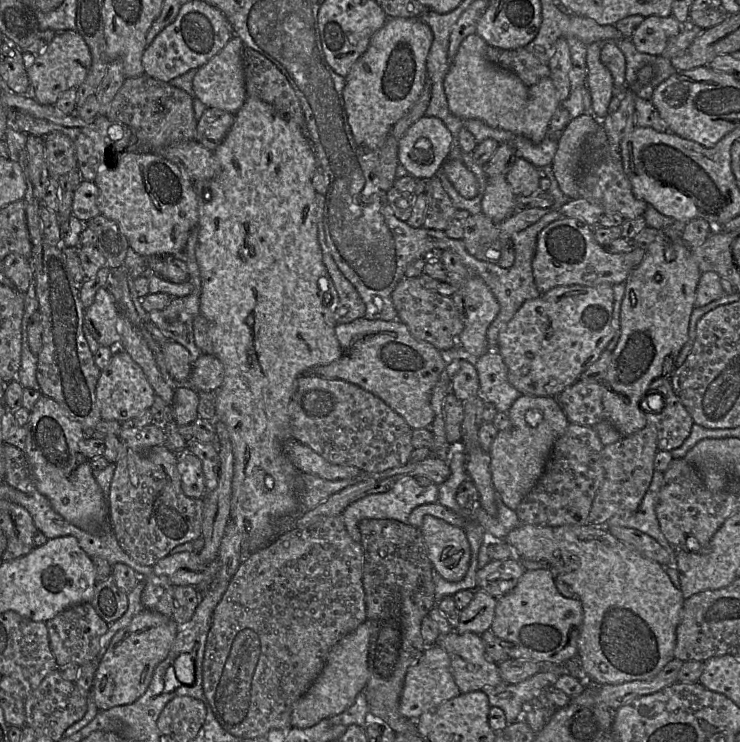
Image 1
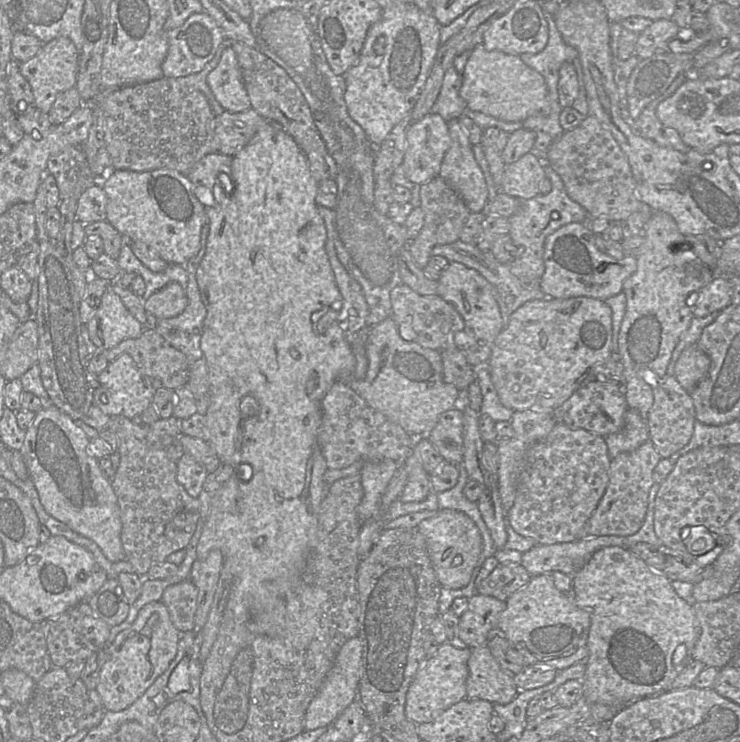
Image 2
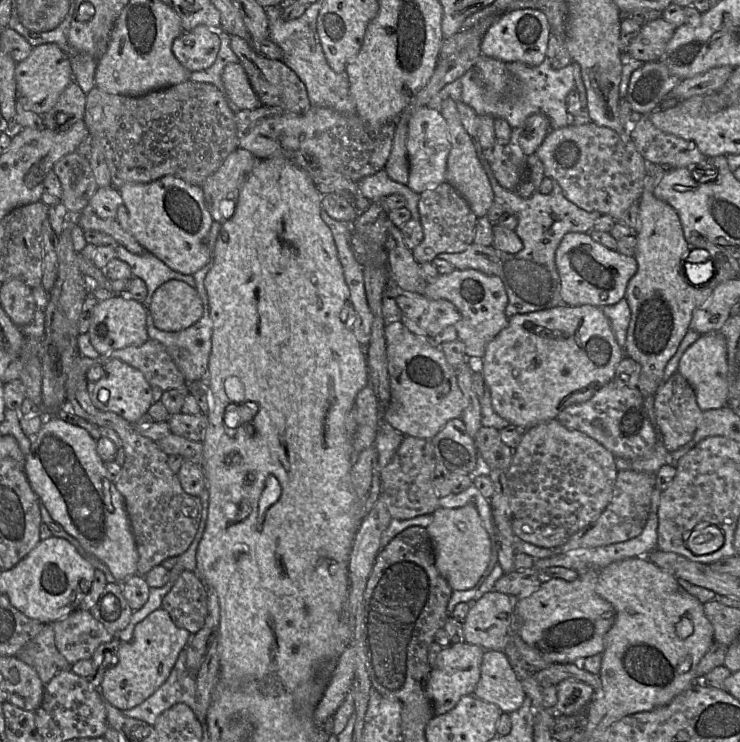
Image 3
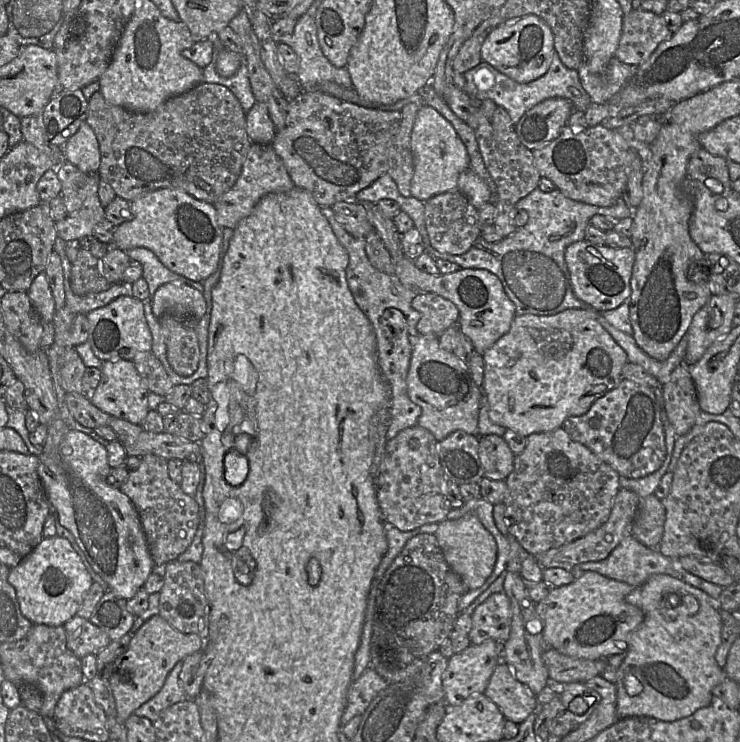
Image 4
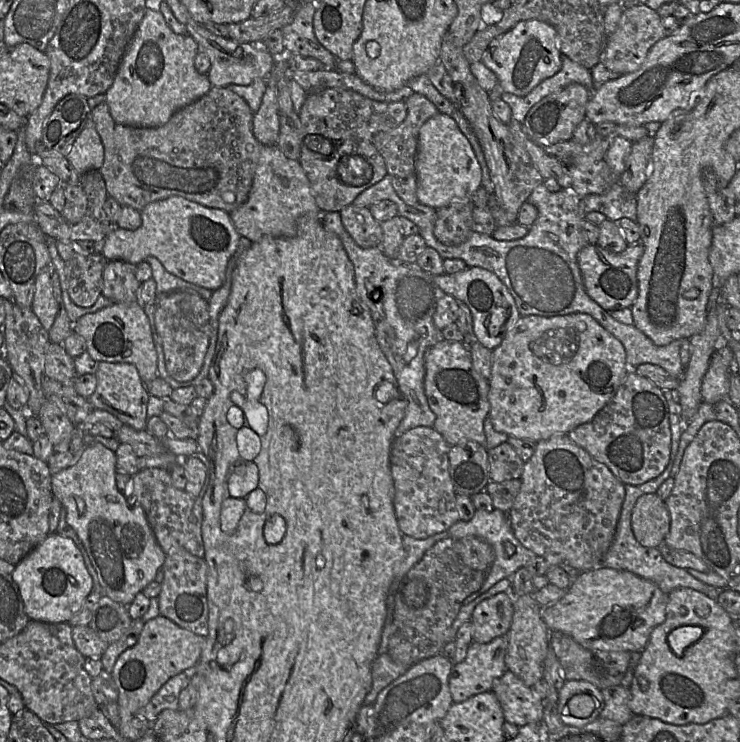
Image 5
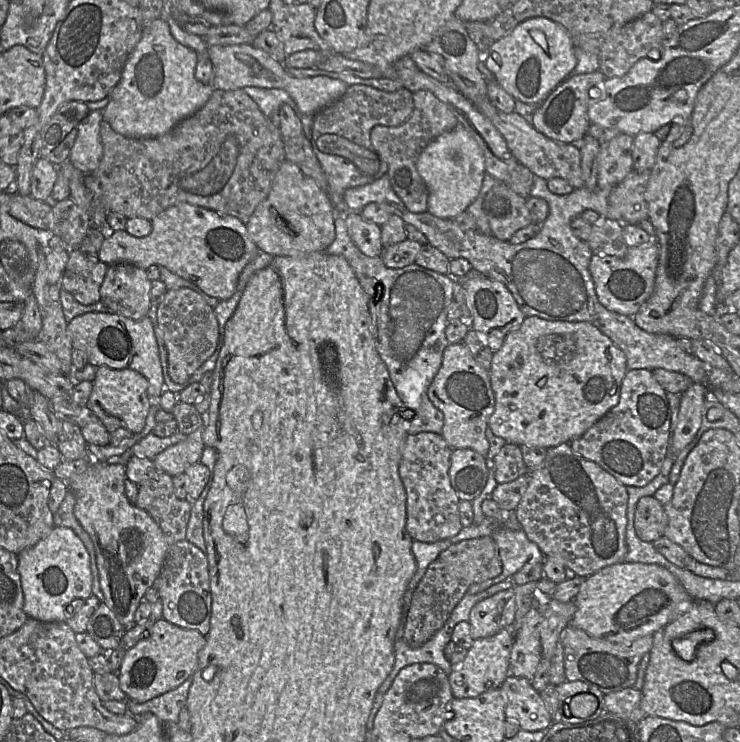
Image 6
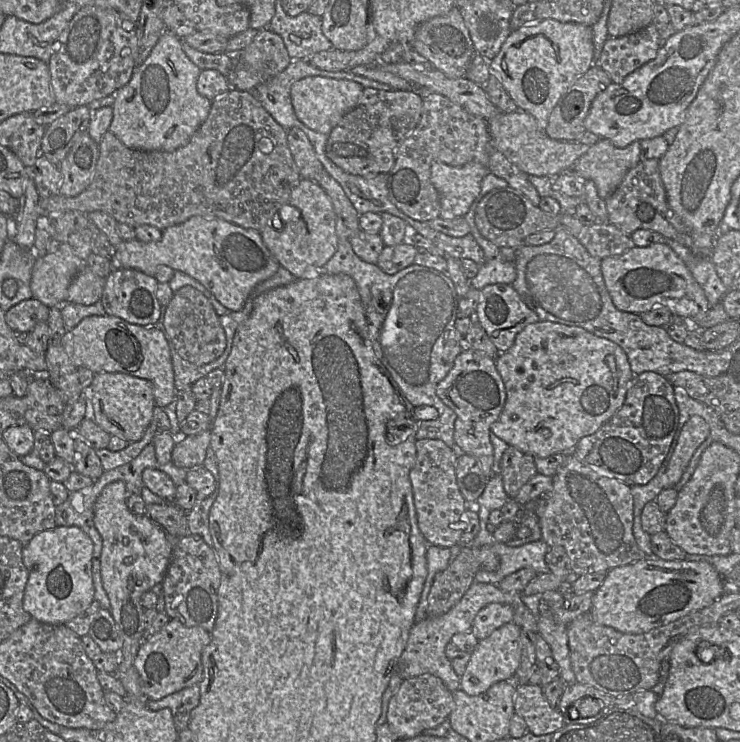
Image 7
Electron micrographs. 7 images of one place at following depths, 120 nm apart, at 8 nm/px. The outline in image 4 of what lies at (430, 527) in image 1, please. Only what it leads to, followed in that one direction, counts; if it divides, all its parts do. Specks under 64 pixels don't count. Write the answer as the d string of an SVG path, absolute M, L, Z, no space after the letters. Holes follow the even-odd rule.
M467 513L461 518L445 519L434 533L444 558L452 570L459 575L469 590L483 585L491 575L497 559L497 543L478 517Z

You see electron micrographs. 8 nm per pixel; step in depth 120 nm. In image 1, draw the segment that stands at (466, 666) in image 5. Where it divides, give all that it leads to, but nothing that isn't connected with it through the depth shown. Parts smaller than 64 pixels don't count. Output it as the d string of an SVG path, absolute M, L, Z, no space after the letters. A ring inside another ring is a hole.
M440 646L425 647L420 657L408 668L399 700L399 713L413 721L421 714L460 694L452 672L448 653Z

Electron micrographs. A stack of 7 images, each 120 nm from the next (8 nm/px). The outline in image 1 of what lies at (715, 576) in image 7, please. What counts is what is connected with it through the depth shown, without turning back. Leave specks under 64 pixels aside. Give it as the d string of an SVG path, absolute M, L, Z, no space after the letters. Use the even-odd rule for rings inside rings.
M535 569L525 570L517 584L497 598L489 630L507 644L509 658L555 665L578 658L582 622L581 601L561 595L550 570Z

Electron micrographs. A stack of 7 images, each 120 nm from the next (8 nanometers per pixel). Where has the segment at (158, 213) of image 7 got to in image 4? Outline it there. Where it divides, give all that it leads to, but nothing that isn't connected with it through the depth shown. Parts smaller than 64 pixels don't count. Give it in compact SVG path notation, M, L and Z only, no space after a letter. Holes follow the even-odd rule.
M201 83L191 90L169 98L156 110L149 113L132 112L123 107L108 103L100 91L95 92L88 101L87 124L94 131L100 149L100 167L98 174L100 179L107 182L114 190L117 197L132 202L138 197L162 188L177 188L188 193L197 200L213 204L226 192L228 192L239 178L243 163L252 145L246 132L246 114L234 94L225 86L214 83Z

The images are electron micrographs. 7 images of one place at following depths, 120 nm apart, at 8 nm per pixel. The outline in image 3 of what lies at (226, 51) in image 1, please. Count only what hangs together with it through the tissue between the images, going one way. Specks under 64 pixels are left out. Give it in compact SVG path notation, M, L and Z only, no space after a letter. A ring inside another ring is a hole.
M240 62L225 66L222 81L226 99L230 99L240 110L253 110L262 105Z

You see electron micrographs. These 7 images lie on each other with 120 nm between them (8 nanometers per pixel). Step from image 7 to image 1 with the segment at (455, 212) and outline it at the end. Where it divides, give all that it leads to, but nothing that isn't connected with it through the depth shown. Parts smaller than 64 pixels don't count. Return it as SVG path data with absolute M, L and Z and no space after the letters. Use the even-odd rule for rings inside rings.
M424 115L399 139L399 162L416 179L434 177L447 160L455 137L437 117Z

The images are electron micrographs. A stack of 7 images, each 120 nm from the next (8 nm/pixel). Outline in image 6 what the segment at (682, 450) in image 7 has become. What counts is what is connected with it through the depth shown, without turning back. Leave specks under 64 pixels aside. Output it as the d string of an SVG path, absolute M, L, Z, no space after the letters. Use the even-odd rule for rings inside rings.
M693 382L680 395L678 424L673 437L673 455L680 453L697 434L706 396L707 385L700 382Z

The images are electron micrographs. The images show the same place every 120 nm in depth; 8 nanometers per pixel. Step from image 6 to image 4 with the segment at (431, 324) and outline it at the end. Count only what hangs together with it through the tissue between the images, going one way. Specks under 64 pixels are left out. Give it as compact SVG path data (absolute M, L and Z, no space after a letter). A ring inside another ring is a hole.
M323 207L321 212L348 253L349 263L346 277L349 289L356 304L367 316L375 332L378 364L391 388L390 424L387 431L387 440L390 440L402 430L417 425L421 415L421 408L408 396L406 384L412 353L409 338L412 335L419 335L416 326L421 315L411 305L413 298L418 293L403 285L395 274L388 275L374 268L365 252L365 239L358 239L349 234L337 222L331 207Z

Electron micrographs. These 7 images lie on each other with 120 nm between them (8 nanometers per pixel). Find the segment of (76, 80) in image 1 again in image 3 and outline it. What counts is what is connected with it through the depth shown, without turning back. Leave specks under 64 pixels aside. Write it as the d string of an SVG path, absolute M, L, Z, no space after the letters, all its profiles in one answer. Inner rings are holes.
M54 43L34 47L25 60L16 64L14 73L17 98L25 109L39 115L48 112L66 87L73 81L71 59Z

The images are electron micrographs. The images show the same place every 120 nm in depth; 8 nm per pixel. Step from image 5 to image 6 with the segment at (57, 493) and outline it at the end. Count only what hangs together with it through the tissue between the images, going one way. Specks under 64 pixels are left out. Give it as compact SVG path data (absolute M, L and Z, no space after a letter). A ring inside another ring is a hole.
M91 462L81 474L65 484L75 495L74 515L91 537L95 548L104 603L125 629L135 622L135 611L144 594L160 575L168 553L164 534L146 511L131 504L125 495L125 466Z

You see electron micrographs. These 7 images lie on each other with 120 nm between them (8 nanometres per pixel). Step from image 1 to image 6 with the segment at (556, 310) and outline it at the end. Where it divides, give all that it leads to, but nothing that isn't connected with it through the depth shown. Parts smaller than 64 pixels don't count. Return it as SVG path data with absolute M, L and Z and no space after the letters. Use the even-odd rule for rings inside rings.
M526 317L518 328L506 335L502 347L494 352L489 375L495 410L488 427L506 443L516 445L551 448L570 443L617 405L627 371L624 352L593 324Z

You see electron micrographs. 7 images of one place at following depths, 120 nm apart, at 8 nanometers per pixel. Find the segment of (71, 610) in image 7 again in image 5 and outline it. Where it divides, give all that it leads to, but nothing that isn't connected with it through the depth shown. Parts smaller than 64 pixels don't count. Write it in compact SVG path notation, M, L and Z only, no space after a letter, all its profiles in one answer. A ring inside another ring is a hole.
M57 532L48 534L15 565L12 578L19 587L24 611L30 620L47 623L68 622L92 590L92 578L81 552L72 539Z

